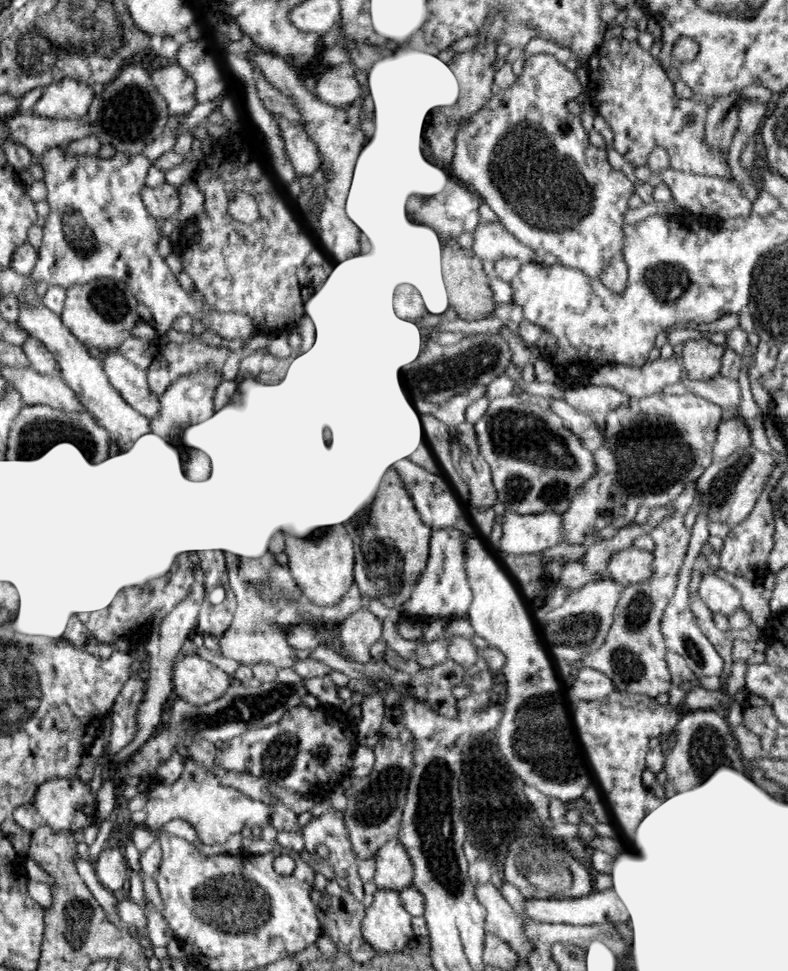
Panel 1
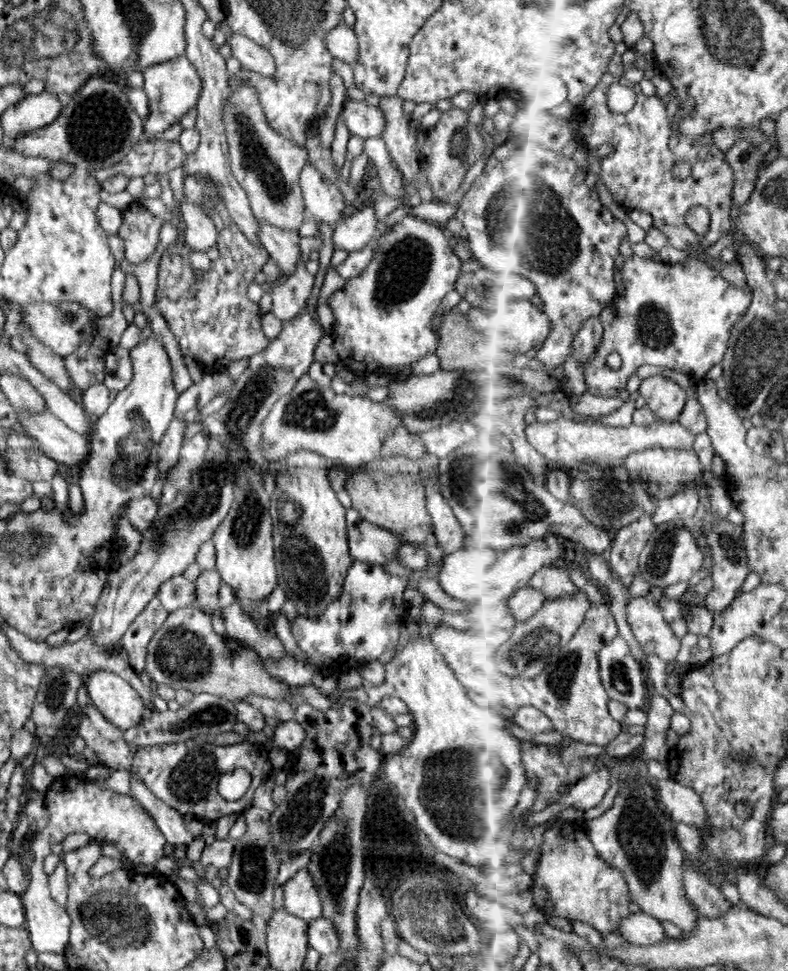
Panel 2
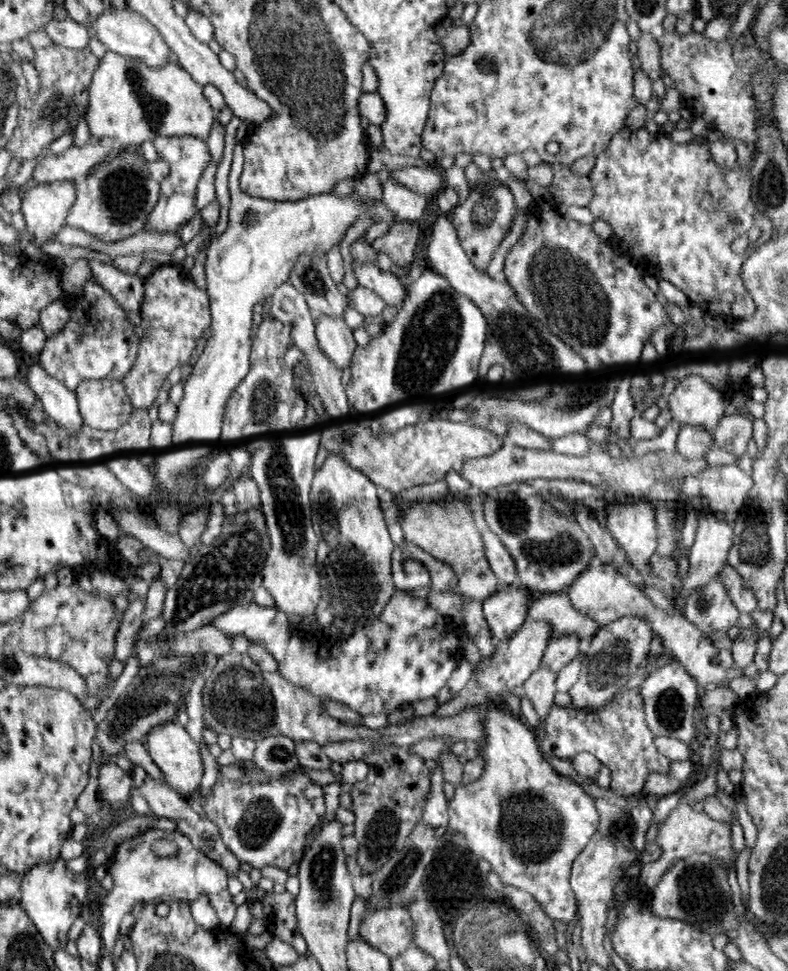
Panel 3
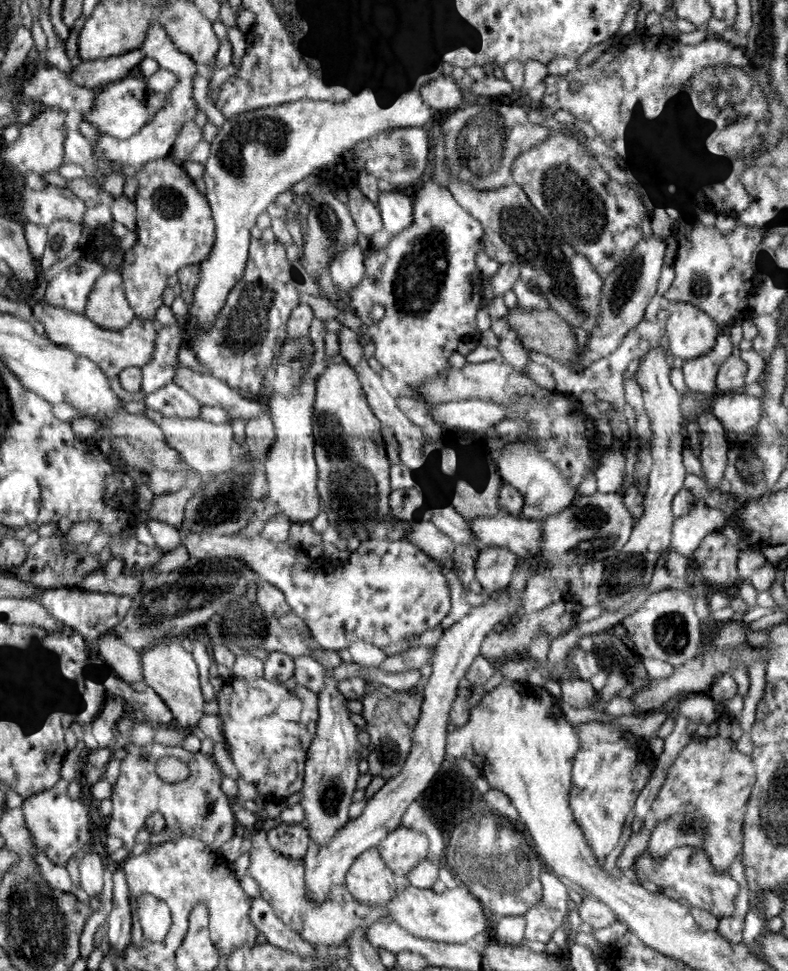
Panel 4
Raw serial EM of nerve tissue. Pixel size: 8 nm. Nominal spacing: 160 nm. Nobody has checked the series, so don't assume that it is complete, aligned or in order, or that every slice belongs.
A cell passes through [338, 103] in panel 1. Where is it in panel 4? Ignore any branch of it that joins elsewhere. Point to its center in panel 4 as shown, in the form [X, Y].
[443, 93]

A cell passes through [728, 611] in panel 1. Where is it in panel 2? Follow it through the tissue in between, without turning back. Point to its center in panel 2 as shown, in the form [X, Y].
[654, 635]

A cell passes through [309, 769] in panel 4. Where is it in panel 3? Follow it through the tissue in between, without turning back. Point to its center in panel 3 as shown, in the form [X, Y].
[323, 906]

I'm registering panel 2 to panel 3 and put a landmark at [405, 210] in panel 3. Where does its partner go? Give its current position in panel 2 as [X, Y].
[378, 152]

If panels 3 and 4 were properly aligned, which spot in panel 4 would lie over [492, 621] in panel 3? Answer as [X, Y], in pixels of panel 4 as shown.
[496, 553]

